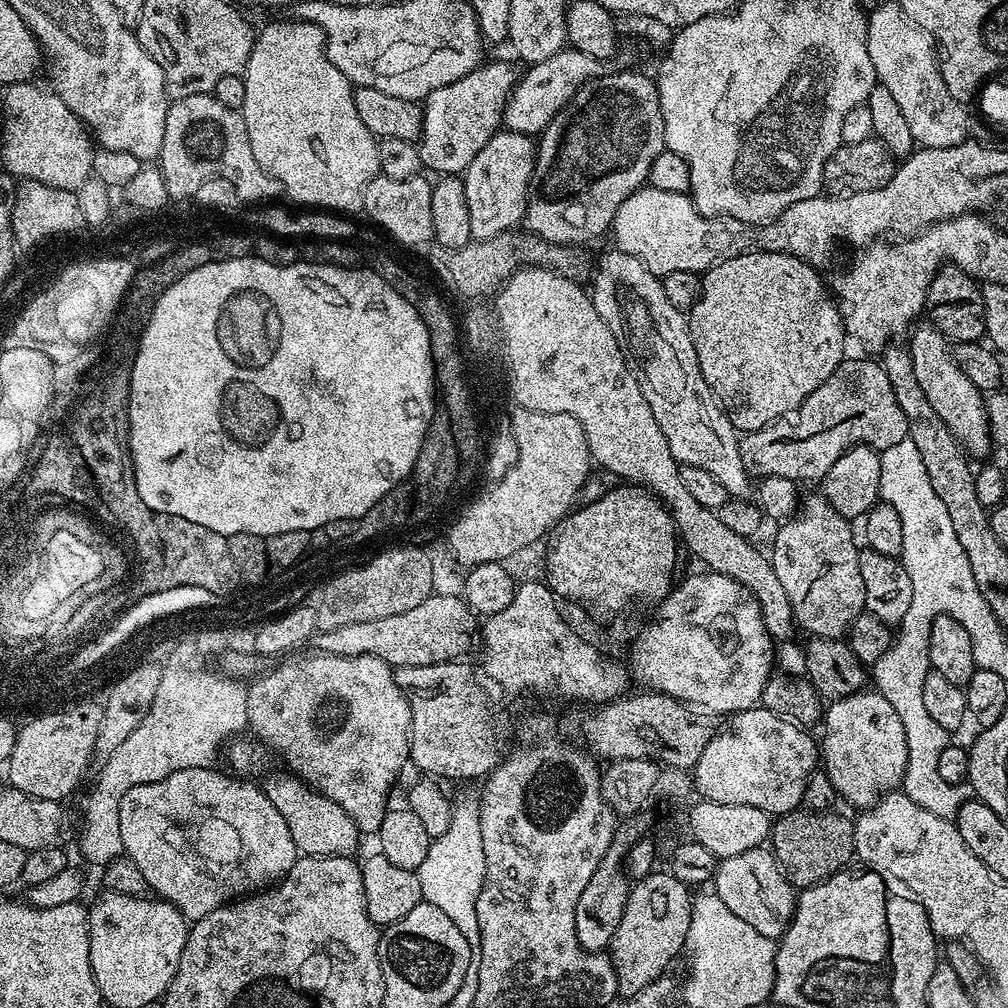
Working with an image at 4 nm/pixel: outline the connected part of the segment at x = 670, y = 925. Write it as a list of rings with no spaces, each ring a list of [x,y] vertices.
[[[653,870],[629,887],[626,910],[622,910],[622,922],[618,922],[618,930],[614,930],[610,945],[616,991],[621,997],[646,990],[650,982],[669,971],[672,959],[685,951],[694,899],[693,893],[688,892],[691,892],[689,885],[683,884],[668,870]]]

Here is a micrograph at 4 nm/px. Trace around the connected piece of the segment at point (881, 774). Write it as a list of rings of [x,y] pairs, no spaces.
[[[861,690],[852,696],[841,700],[833,700],[827,705],[822,716],[824,728],[824,744],[822,740],[822,771],[834,782],[834,790],[839,799],[849,800],[856,810],[872,807],[882,794],[899,789],[906,774],[906,730],[902,730],[902,721],[894,706],[882,698],[882,694],[875,690]]]

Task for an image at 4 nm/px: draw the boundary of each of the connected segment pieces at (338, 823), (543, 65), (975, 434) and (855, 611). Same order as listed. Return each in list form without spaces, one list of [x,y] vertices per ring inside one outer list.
[[[269,771],[263,777],[265,780],[262,781],[262,787],[266,798],[274,802],[274,810],[282,814],[282,819],[290,830],[290,838],[294,838],[297,853],[306,856],[351,857],[356,843],[362,840],[362,833],[356,828],[350,814],[346,814],[346,810],[342,810],[338,802],[326,798],[324,793],[307,787],[305,781],[297,778],[291,771],[283,771]]]
[[[568,46],[563,52],[554,54],[554,58],[531,65],[527,71],[525,76],[523,73],[517,79],[506,102],[503,127],[509,132],[535,137],[571,102],[586,80],[605,75],[606,64],[603,60],[590,58],[590,54],[582,54],[577,48]]]
[[[924,322],[921,328],[915,328],[911,329],[912,341],[907,341],[906,347],[914,362],[914,375],[918,378],[918,386],[922,386],[922,390],[926,390],[926,398],[930,401],[930,406],[934,406],[938,418],[942,418],[942,422],[946,422],[950,434],[954,434],[954,438],[960,443],[960,447],[964,449],[965,453],[972,458],[986,455],[991,448],[994,448],[994,441],[992,431],[988,428],[988,405],[985,393],[980,392],[978,386],[974,386],[974,382],[970,382],[970,378],[966,378],[966,374],[962,374],[952,353],[953,345],[931,322]]]
[[[823,494],[808,496],[799,501],[798,514],[783,521],[776,532],[776,541],[772,544],[770,559],[774,566],[774,574],[778,574],[778,582],[786,590],[786,598],[790,598],[792,613],[797,625],[805,628],[805,633],[813,636],[831,636],[840,638],[847,633],[848,629],[860,613],[864,611],[864,587],[862,586],[862,570],[860,569],[861,549],[856,548],[858,536],[852,533],[853,525],[830,502]]]

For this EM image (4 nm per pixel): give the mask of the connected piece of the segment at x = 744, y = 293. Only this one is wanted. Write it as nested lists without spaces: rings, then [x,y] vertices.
[[[749,250],[740,256],[723,260],[721,264],[716,264],[708,272],[703,273],[700,296],[688,316],[688,328],[692,332],[692,341],[694,342],[694,350],[698,354],[698,366],[702,370],[702,378],[706,378],[710,390],[715,394],[716,400],[730,418],[732,425],[736,427],[737,433],[743,434],[758,430],[762,426],[774,422],[774,418],[782,418],[782,414],[797,408],[806,397],[814,394],[814,390],[818,390],[818,386],[822,386],[822,382],[826,382],[826,378],[830,378],[830,374],[834,374],[836,367],[846,359],[844,319],[840,317],[840,310],[833,293],[831,296],[824,289],[824,280],[820,275],[821,273],[811,264],[805,260],[794,258],[790,254],[755,250]]]

